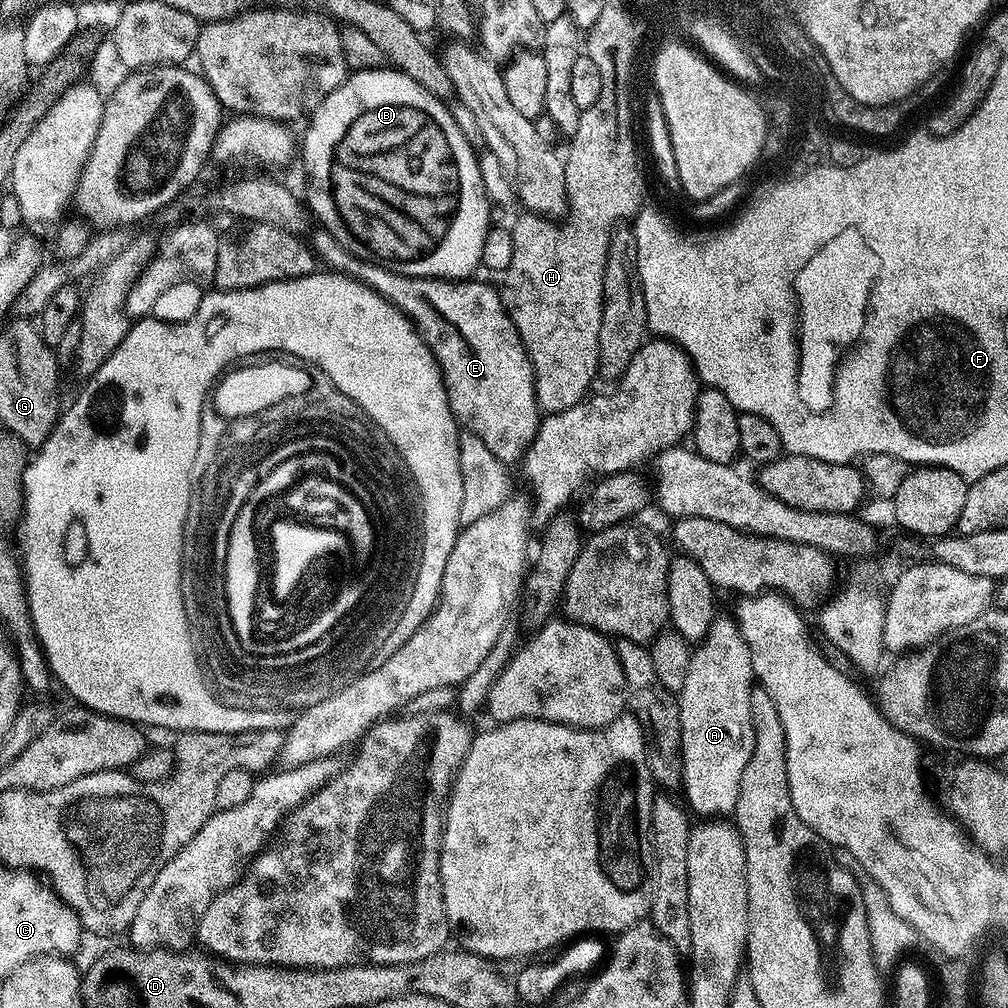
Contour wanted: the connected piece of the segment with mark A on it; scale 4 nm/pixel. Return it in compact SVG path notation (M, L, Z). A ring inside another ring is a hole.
M731 619L715 620L700 647L692 653L690 671L686 674L686 686L682 686L678 694L684 767L683 799L693 813L696 811L702 816L700 818L724 818L727 817L724 816L727 812L728 815L735 813L738 790L742 786L742 770L746 770L746 762L750 762L750 754L754 750L754 726L750 718L750 694L754 687L754 677L750 650Z

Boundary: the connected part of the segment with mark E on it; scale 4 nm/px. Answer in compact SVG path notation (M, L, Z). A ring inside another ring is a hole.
M317 227L317 232L310 239L310 247L321 261L324 260L329 269L343 272L345 276L353 276L361 280L368 288L374 289L379 296L386 298L416 326L416 331L424 339L432 357L440 367L444 378L444 389L457 421L467 431L472 432L482 442L486 442L490 454L498 458L505 466L523 461L524 451L532 444L536 431L540 429L542 413L536 402L532 364L528 361L526 350L522 346L522 338L508 317L504 303L500 301L499 291L495 287L483 284L477 278L469 278L459 282L455 280L434 280L431 276L404 276L401 272L393 272L383 264L371 260L361 260L333 238L324 227Z

